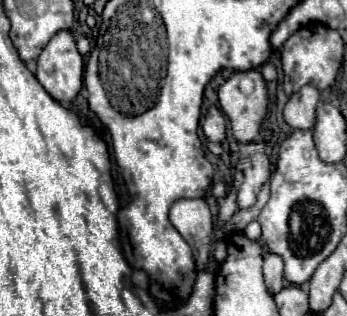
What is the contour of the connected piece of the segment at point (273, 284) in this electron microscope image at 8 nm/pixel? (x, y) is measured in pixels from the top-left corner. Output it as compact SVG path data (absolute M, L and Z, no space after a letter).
M272 252L264 256L264 282L270 294L276 294L284 288L284 262Z

